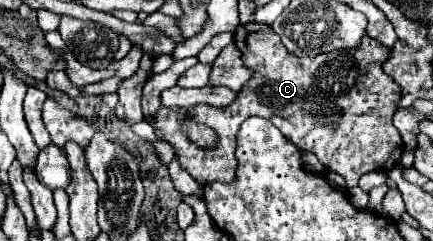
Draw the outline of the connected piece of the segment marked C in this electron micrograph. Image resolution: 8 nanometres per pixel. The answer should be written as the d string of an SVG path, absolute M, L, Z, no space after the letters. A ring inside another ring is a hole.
M248 22L236 28L234 44L242 52L242 62L252 70L252 76L232 104L224 108L198 104L178 110L162 106L154 114L164 140L174 146L182 168L198 184L214 180L232 182L236 170L236 132L250 116L272 120L272 124L276 124L276 128L300 150L314 152L328 170L340 174L348 188L358 186L362 174L374 170L388 172L400 162L404 144L400 132L392 124L392 116L398 110L402 88L384 74L382 62L388 58L388 48L378 40L364 36L356 48L340 48L314 58L298 58L286 50L270 26ZM186 122L210 126L218 136L218 144L212 148L196 146L184 136L182 124Z

